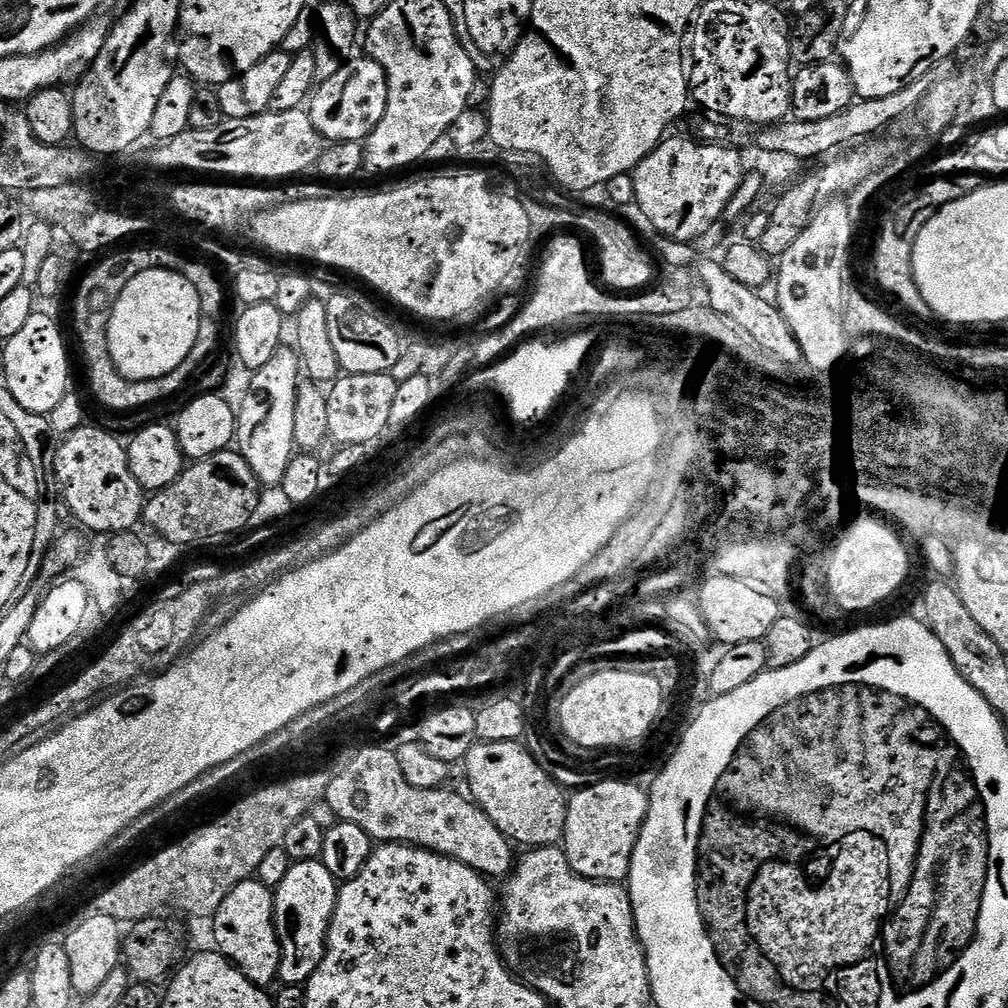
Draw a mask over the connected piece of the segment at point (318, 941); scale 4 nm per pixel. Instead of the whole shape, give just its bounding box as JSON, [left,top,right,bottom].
[274,860,338,986]

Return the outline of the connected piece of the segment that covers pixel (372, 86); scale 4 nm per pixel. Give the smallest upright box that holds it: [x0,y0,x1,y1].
[310,58,388,142]

